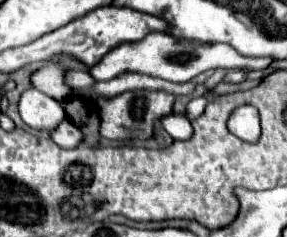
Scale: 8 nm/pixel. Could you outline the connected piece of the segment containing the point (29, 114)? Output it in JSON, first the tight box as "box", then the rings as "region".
{"box":[18,89,68,133],"region":[[[38,89],[24,91],[18,103],[18,109],[20,109],[22,121],[36,131],[50,133],[54,131],[54,127],[58,127],[58,123],[68,119],[62,105]]]}

